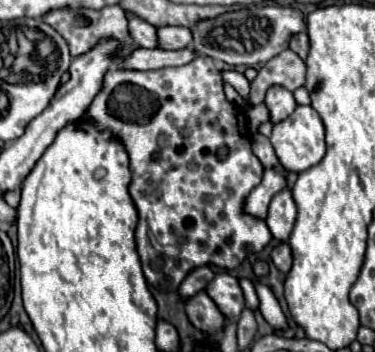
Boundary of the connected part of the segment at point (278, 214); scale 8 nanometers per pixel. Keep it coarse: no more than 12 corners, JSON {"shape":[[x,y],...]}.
{"shape":[[291,189],[273,197],[265,223],[287,241],[297,219]]}

